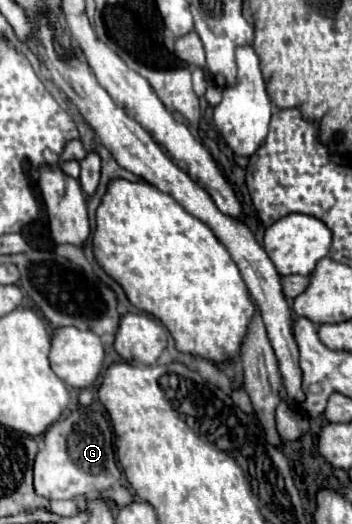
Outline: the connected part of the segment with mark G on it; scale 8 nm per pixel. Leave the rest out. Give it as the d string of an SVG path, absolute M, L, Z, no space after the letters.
M88 407L72 411L44 433L44 445L34 461L34 489L46 499L76 499L110 489L122 477L114 455L114 431L110 421Z

